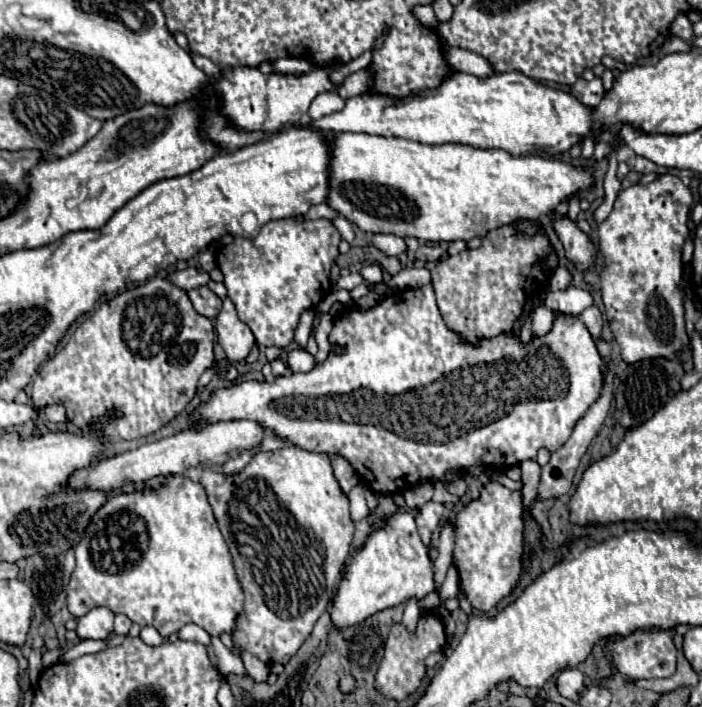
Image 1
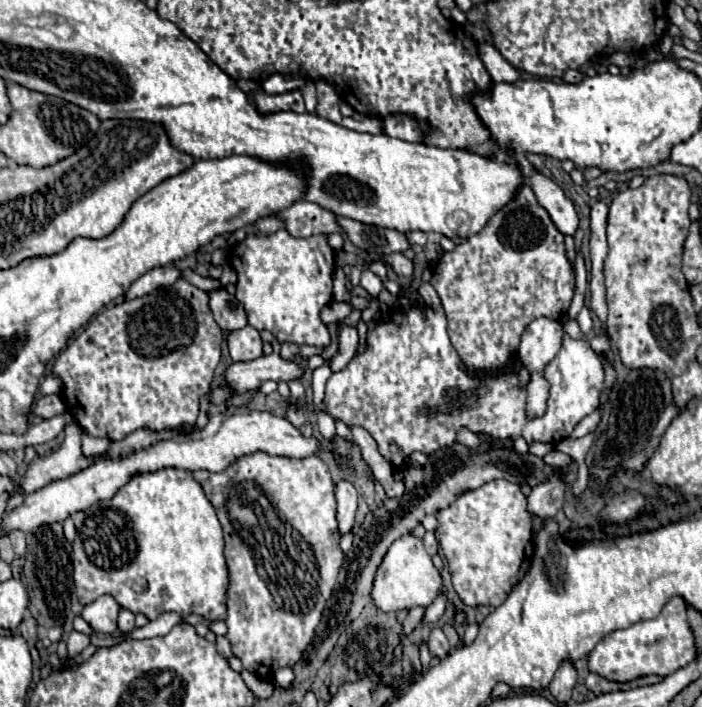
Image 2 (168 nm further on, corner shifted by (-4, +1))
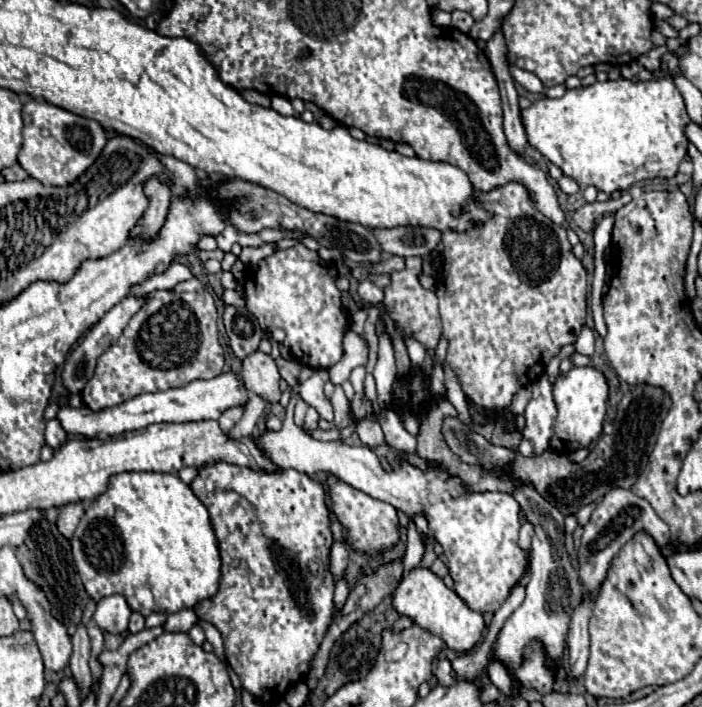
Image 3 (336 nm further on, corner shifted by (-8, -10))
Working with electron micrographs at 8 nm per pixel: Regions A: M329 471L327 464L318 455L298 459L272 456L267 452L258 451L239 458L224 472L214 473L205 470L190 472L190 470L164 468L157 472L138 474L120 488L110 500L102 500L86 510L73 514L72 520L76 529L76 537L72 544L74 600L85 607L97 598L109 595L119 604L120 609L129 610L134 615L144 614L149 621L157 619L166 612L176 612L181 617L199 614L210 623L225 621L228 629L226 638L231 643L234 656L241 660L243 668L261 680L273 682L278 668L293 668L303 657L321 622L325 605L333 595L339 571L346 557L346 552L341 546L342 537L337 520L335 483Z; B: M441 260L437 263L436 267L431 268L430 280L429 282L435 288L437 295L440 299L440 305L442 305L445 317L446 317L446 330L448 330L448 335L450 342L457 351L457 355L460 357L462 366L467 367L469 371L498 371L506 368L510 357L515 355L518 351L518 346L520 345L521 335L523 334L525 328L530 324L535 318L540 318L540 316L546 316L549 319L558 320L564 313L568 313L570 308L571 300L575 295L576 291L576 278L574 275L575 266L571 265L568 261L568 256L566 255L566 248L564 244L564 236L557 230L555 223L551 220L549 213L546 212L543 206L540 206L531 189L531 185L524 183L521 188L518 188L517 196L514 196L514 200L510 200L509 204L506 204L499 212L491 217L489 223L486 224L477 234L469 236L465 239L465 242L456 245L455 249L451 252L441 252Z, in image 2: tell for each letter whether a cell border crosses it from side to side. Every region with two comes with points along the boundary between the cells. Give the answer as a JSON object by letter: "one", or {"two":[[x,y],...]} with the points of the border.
{"A":{"two":[[192,472],[192,477],[214,508],[223,534],[223,552],[228,569],[225,620]]},"B":"one"}

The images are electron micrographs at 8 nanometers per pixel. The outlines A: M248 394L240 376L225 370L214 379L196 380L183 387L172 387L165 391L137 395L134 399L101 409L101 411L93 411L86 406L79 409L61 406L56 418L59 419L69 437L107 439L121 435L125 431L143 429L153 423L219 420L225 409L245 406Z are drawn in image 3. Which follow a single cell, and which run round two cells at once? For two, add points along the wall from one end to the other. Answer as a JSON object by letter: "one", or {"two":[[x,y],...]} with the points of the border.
{"A":"one"}

